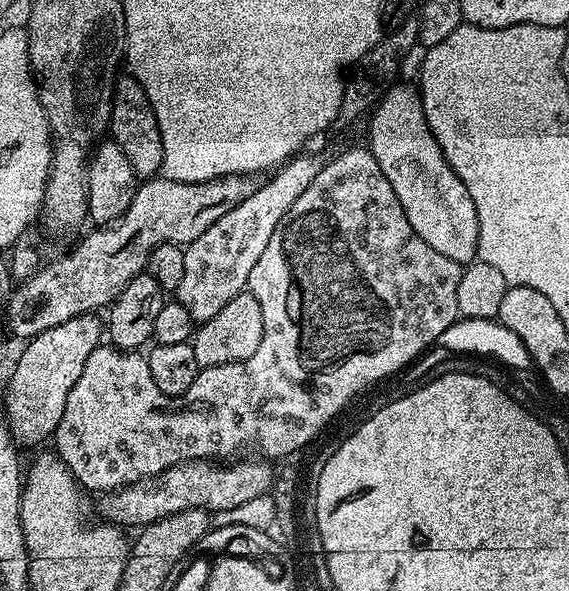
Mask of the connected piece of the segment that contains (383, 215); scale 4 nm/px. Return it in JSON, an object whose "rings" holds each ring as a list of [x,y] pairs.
{"rings":[[[370,148],[347,149],[344,153],[336,155],[332,161],[324,164],[321,175],[301,191],[293,207],[285,211],[284,218],[277,224],[273,237],[266,244],[265,251],[253,266],[249,274],[247,289],[261,303],[263,316],[263,334],[257,351],[249,355],[241,363],[225,363],[208,369],[200,368],[197,379],[193,379],[193,387],[181,397],[170,397],[153,383],[153,375],[149,372],[149,363],[146,356],[139,351],[124,351],[112,347],[107,343],[100,343],[89,355],[89,363],[85,363],[85,371],[81,379],[73,383],[73,391],[69,391],[69,400],[65,403],[65,415],[61,415],[61,423],[57,427],[53,438],[54,452],[69,467],[75,480],[88,491],[114,491],[123,489],[126,485],[135,485],[159,473],[164,473],[169,467],[180,465],[186,461],[202,461],[204,459],[231,459],[238,449],[247,444],[256,445],[262,456],[287,457],[298,449],[303,449],[319,432],[327,427],[329,416],[338,418],[343,408],[354,399],[355,393],[362,391],[366,385],[374,381],[383,381],[390,373],[403,369],[412,364],[420,355],[431,349],[439,340],[439,336],[455,321],[460,319],[457,305],[457,287],[461,283],[464,266],[459,265],[441,251],[433,251],[413,227],[409,227],[409,219],[405,219],[405,211],[401,207],[401,199],[393,192],[393,187],[385,175],[381,175],[381,167],[377,167],[377,159],[371,154]]]}

